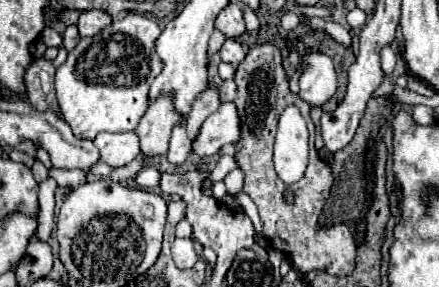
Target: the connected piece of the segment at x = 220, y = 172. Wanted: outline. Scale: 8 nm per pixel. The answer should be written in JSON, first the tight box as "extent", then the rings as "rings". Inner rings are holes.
{"extent":[203,156,237,196],"rings":[[[223,156],[219,162],[217,162],[217,166],[211,170],[211,176],[209,176],[209,184],[203,188],[203,194],[205,196],[211,196],[213,192],[213,186],[217,184],[217,182],[221,182],[221,178],[225,178],[233,168],[237,168],[237,164],[235,164],[235,160],[233,160],[233,156]]]}

